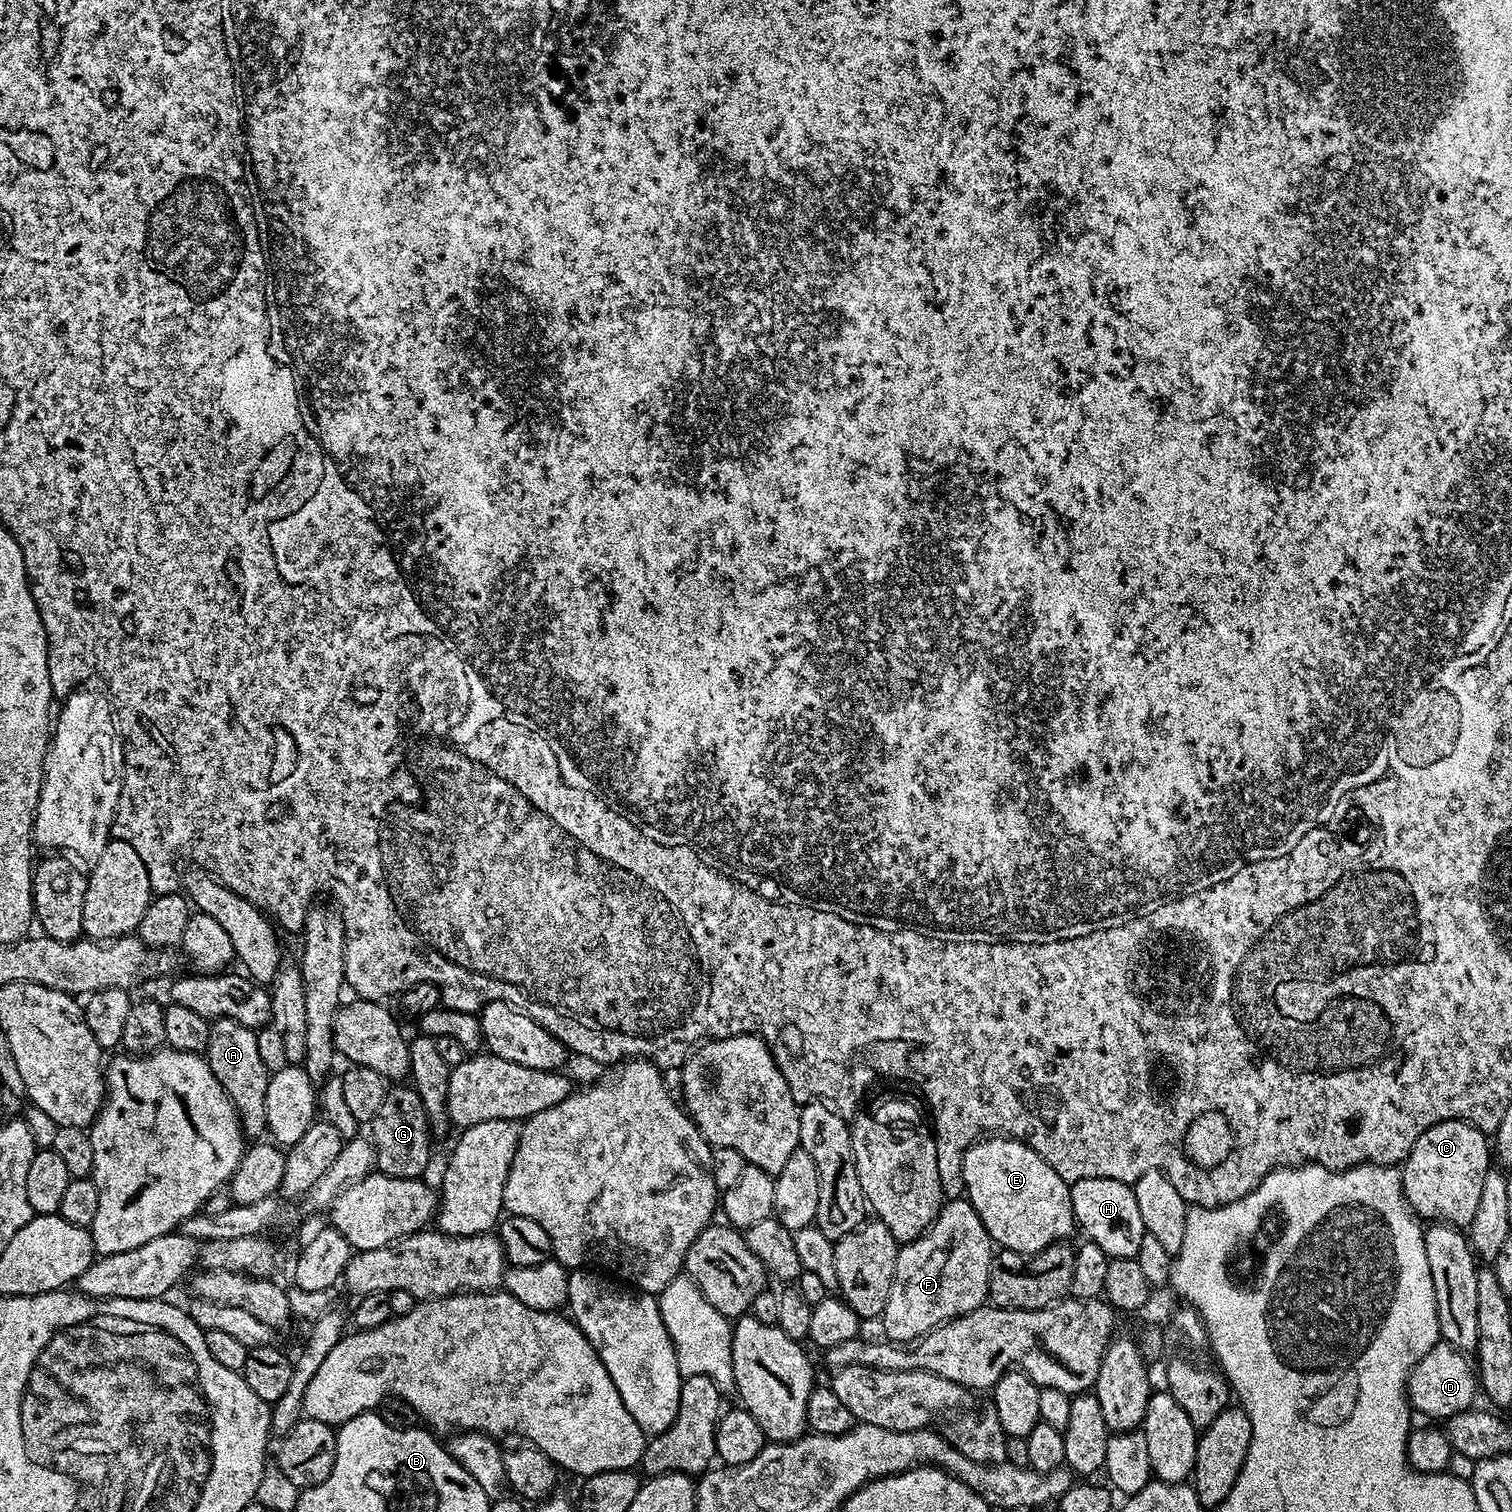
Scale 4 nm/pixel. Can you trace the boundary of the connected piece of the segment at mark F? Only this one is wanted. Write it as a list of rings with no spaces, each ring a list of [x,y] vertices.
[[[952,1198],[940,1209],[938,1218],[917,1240],[899,1245],[894,1282],[890,1286],[890,1298],[886,1298],[886,1310],[882,1317],[884,1332],[892,1342],[915,1342],[921,1336],[947,1324],[957,1316],[964,1316],[981,1307],[989,1299],[988,1279],[994,1255],[992,1239],[988,1237],[982,1218],[967,1198]]]

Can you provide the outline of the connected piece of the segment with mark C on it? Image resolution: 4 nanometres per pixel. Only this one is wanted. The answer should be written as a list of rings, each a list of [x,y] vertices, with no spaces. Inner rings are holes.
[[[1447,1120],[1430,1126],[1402,1161],[1402,1186],[1408,1207],[1421,1221],[1466,1226],[1478,1210],[1482,1182],[1490,1167],[1490,1140],[1473,1124]]]

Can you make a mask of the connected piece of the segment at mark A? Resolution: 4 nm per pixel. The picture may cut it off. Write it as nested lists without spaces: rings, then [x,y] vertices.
[[[230,1018],[211,1021],[212,1036],[208,1040],[206,1059],[210,1070],[214,1070],[214,1078],[226,1090],[240,1117],[244,1135],[249,1141],[256,1142],[268,1131],[266,1122],[266,1086],[270,1075],[268,1068],[258,1055],[257,1029],[242,1026],[242,1022],[234,1022]]]

